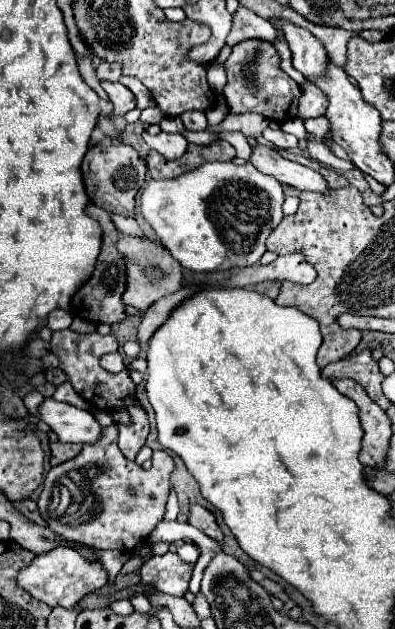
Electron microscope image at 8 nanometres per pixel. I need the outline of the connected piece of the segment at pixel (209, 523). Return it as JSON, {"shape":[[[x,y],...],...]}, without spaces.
{"shape":[[[191,506],[191,514],[189,514],[189,524],[193,524],[195,528],[199,528],[201,532],[205,532],[211,540],[217,540],[219,544],[223,542],[223,532],[219,530],[217,522],[215,522],[215,516],[205,510],[203,506]]]}

